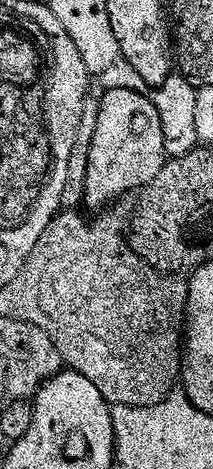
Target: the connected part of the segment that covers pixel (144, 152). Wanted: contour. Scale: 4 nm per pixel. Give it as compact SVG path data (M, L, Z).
M114 90L103 97L104 103L96 118L96 130L91 135L96 141L96 150L90 146L86 150L86 158L92 161L92 190L96 190L96 194L119 190L122 194L135 185L153 180L161 171L166 161L162 120L147 93Z

